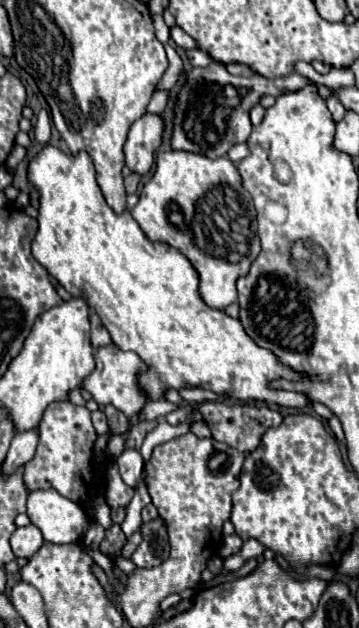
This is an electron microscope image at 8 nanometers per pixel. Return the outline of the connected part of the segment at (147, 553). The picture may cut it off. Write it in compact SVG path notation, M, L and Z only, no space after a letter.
M162 519L144 523L140 527L142 533L142 543L136 547L132 553L132 563L140 569L150 569L160 565L162 561L168 559L168 535L166 535L166 525Z

